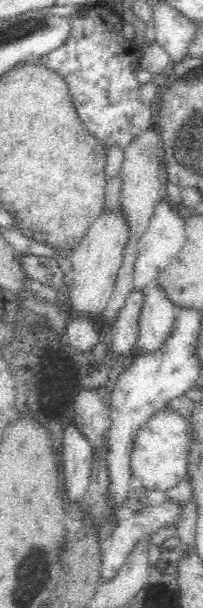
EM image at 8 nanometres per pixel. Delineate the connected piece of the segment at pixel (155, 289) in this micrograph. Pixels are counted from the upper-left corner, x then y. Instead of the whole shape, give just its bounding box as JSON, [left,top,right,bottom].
[136,280,175,351]

